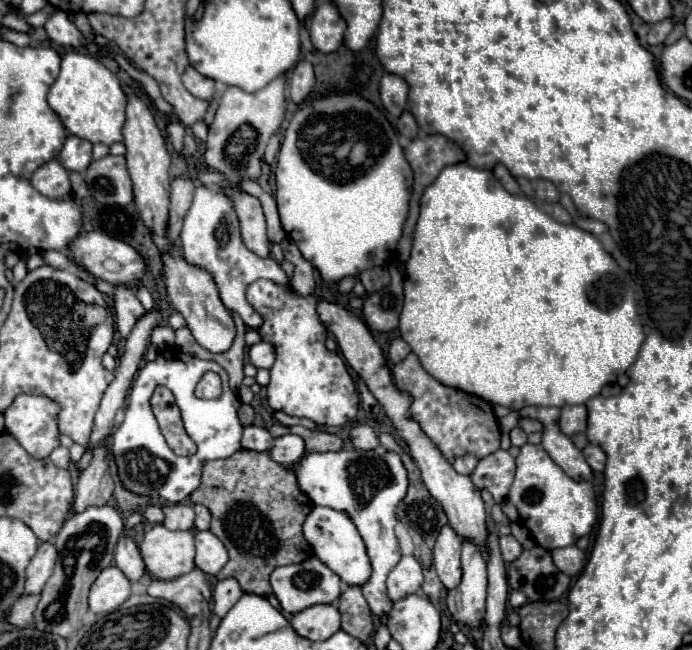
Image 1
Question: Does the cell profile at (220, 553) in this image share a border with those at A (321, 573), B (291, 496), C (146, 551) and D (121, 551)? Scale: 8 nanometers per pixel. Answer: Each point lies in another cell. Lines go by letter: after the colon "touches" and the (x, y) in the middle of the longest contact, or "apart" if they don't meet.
A: apart
B: touches (224, 547)
C: touches (195, 549)
D: apart

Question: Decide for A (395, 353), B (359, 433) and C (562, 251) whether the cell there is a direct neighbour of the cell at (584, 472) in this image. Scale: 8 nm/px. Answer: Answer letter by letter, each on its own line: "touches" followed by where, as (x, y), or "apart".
A: apart
B: apart
C: touches (539, 406)

